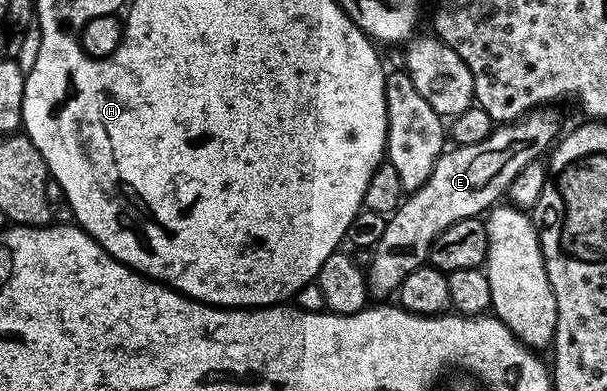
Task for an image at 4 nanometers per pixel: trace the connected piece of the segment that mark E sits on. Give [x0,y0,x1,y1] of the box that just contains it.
[365,108,560,299]

